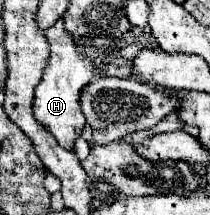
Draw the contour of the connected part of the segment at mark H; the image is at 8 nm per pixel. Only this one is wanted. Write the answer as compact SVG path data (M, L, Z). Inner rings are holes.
M61 21L49 27L49 31L45 31L45 37L51 47L51 55L43 71L43 79L35 87L33 111L35 111L35 119L45 127L45 131L49 131L63 149L71 151L75 145L75 139L81 135L81 129L85 127L85 117L79 107L79 93L93 79L95 63L91 57L75 49L75 43L69 37L69 33L63 29Z

